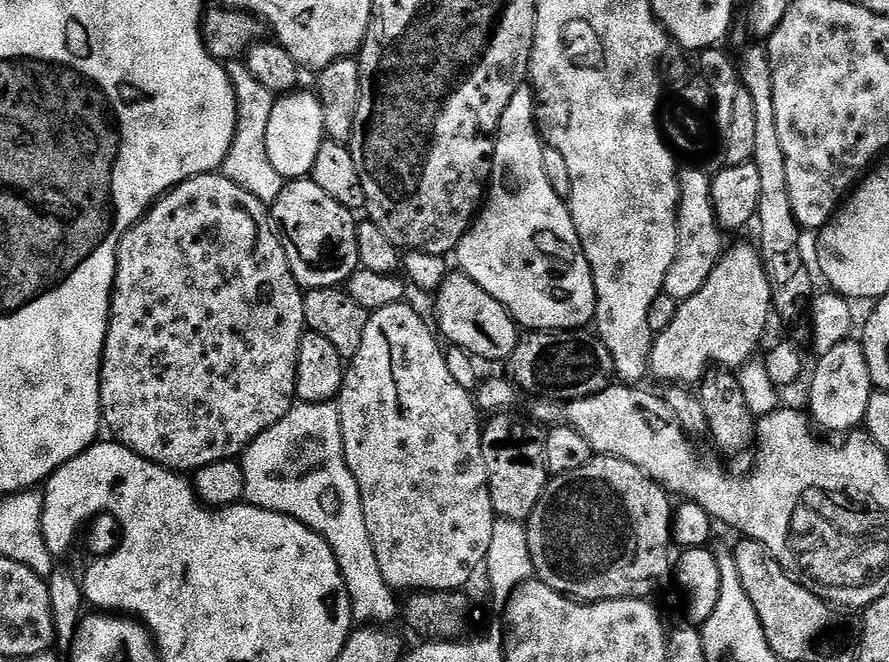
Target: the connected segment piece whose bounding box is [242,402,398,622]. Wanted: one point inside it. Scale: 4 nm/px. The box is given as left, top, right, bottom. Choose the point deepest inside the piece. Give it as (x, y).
(297, 467)

